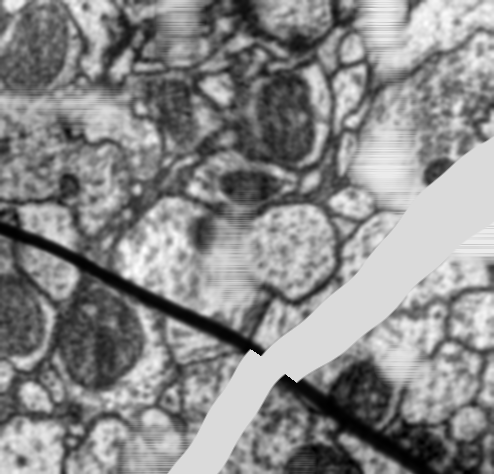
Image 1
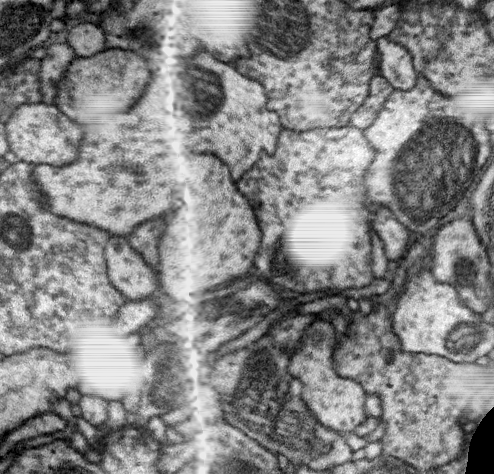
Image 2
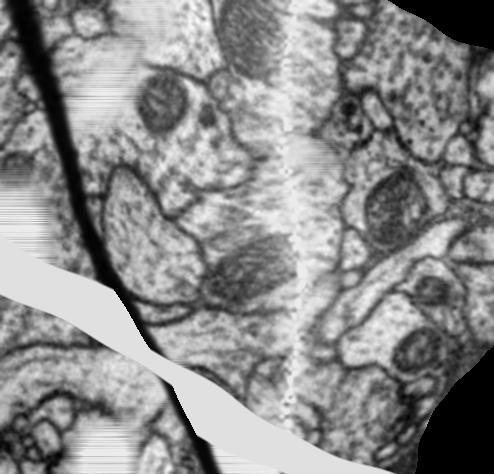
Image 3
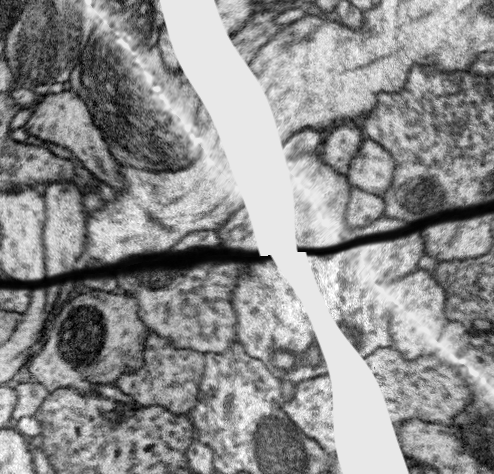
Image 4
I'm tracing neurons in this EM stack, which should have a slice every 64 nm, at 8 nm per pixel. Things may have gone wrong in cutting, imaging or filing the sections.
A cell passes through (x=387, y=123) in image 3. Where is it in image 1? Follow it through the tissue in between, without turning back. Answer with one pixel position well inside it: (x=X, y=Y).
(x=159, y=429)

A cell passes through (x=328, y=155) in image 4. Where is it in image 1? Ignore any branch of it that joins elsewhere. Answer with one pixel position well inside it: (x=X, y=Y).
(x=348, y=147)

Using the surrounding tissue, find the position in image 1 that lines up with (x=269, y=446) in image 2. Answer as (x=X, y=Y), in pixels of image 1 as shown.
(x=143, y=65)

